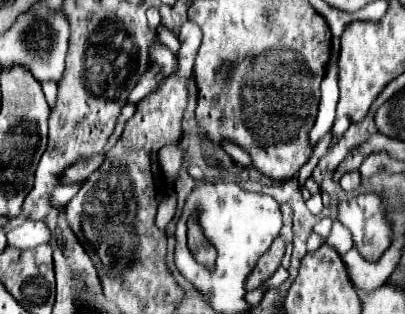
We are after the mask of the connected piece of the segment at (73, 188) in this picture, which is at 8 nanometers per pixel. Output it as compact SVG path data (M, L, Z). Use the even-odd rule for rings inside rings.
M70 183L70 185L60 187L60 189L58 189L58 197L60 197L60 201L66 205L66 203L80 191L80 187L82 187L82 183Z

